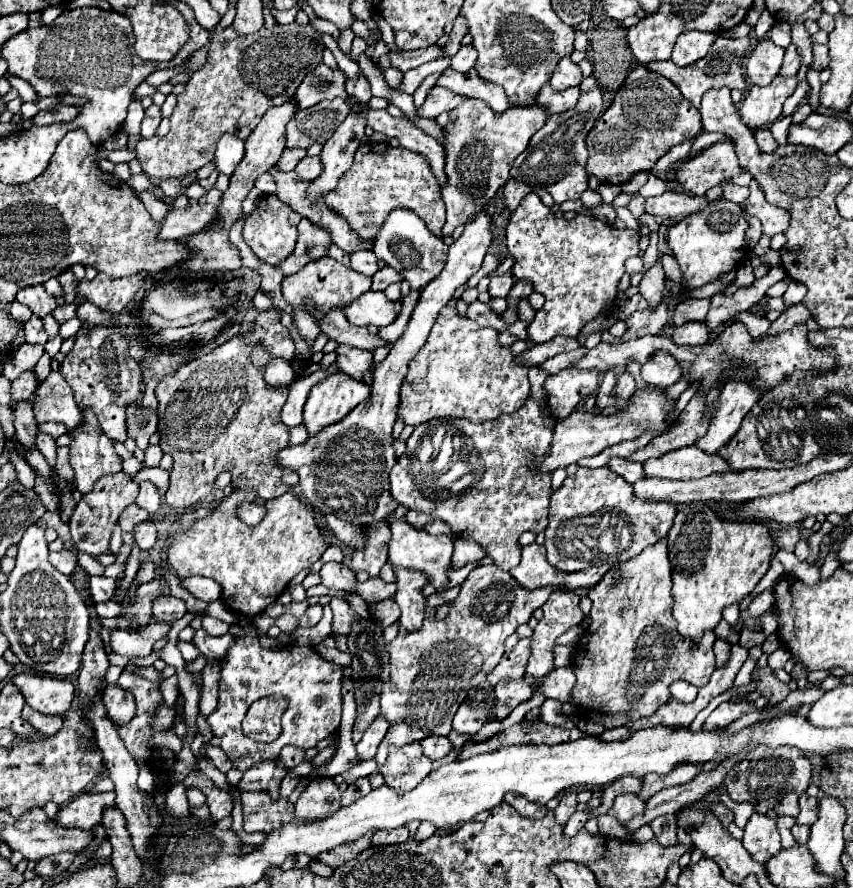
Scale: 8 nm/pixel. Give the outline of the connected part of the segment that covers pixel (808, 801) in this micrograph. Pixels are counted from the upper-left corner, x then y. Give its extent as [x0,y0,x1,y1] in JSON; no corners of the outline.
[796,793,818,825]

